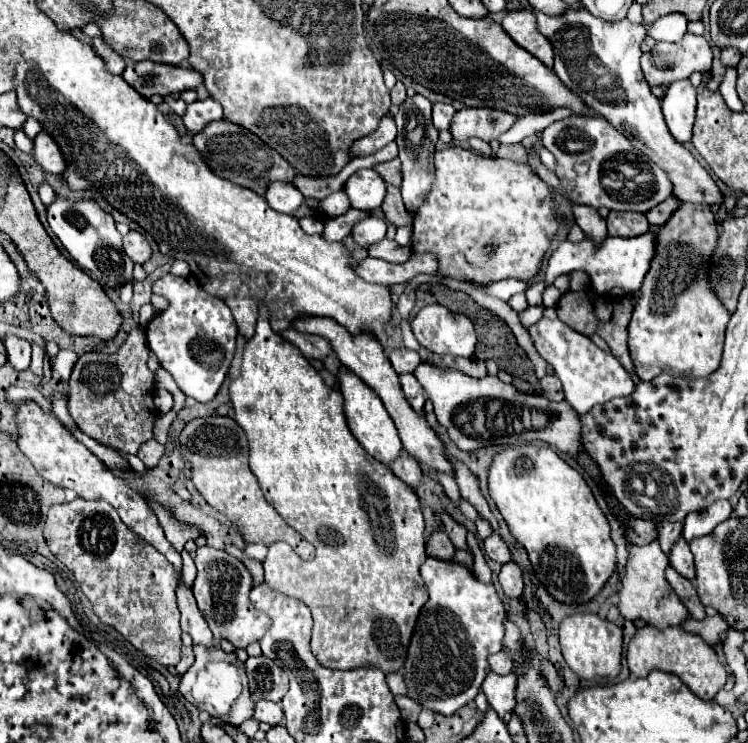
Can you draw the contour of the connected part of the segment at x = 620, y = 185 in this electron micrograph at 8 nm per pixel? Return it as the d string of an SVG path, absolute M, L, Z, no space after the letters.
M599 116L563 118L543 130L541 142L555 156L557 176L561 180L561 194L577 204L585 204L595 210L605 206L609 210L647 212L673 194L673 184L669 182L669 176L665 174L665 170L661 170L661 166L653 164L645 154L641 154L641 150L633 148L631 142L625 140L625 136L621 132L613 130L613 126L609 126L609 122L605 122L605 118L599 118Z

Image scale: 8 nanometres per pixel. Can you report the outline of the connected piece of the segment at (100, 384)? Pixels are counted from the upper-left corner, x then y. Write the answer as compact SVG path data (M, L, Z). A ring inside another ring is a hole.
M135 328L129 332L127 340L119 346L115 354L107 352L85 352L79 356L79 360L73 366L71 378L69 378L69 414L75 420L75 424L91 438L95 438L101 444L119 448L129 454L137 454L139 446L153 438L153 422L157 418L157 410L153 404L153 372L147 368L149 348L145 344L145 332L141 328Z

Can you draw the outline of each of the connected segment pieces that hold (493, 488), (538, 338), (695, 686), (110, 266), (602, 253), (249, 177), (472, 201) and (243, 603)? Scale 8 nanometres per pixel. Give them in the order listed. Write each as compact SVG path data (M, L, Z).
M525 444L499 450L493 456L489 468L489 496L503 514L515 540L527 550L537 578L541 580L541 584L545 584L555 600L567 604L583 604L589 602L603 588L617 562L615 544L609 536L609 522L597 506L585 478L565 460L561 460L553 448L541 444Z
M543 317L530 326L528 332L535 342L539 355L557 372L557 378L561 380L565 390L565 400L571 404L575 412L585 414L597 404L605 404L617 396L633 394L635 382L619 364L619 360L611 352L603 352L591 340L585 339L585 342L580 344L579 333L559 319L550 320Z
M643 626L635 632L627 648L627 664L633 676L645 678L651 670L673 672L679 676L693 694L701 700L713 700L715 694L725 686L727 672L721 664L713 646L709 646L701 636L683 630L681 626L669 626L667 630L659 630L655 626Z
M57 196L57 200L47 208L47 222L71 258L103 288L119 290L125 282L133 280L133 262L123 252L121 234L117 232L113 218L103 212L99 204L93 200L67 200Z
M647 232L635 238L613 238L607 236L601 244L593 238L583 238L581 242L573 244L571 240L561 240L557 250L549 258L545 282L551 284L553 278L565 272L583 270L591 280L591 290L603 298L623 298L641 288L641 282L649 270L649 262L653 258L653 234Z
M229 120L209 122L209 126L205 126L201 132L197 132L193 136L193 144L203 154L203 160L217 176L221 176L229 182L235 182L243 188L249 188L257 194L265 194L267 186L275 180L291 182L295 178L293 166L289 166L289 162L285 162L285 158L281 158L281 154L277 154L273 148L269 148L265 142L261 142L253 132L233 124Z
M449 146L435 152L435 180L425 202L413 214L413 254L433 254L439 262L439 274L459 282L489 284L505 278L531 280L557 232L557 220L549 186L531 170L529 164L519 164L501 158L483 158L471 150Z
M209 546L197 548L195 566L197 566L197 578L193 584L193 594L215 640L225 638L235 648L245 648L249 642L259 640L269 628L269 618L263 612L255 610L249 602L249 592L251 592L249 570L225 550L215 550Z

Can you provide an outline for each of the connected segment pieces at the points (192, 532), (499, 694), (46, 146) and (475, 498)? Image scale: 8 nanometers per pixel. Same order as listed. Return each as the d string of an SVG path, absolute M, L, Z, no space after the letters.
M153 504L151 506L159 518L159 524L167 536L167 540L171 542L171 546L177 550L177 552L183 552L183 546L187 540L195 540L199 536L199 530L193 528L193 526L187 526L187 524L181 524L177 522L165 508Z
M489 674L483 682L483 692L489 700L489 706L503 718L507 712L511 712L517 706L517 676L507 674L507 676L497 676Z
M39 132L33 140L33 158L35 162L43 168L43 172L47 174L63 174L65 170L65 162L63 162L63 154L57 148L57 144L53 142L53 138L49 138L47 132Z
M453 460L453 466L455 466L455 470L457 470L455 480L457 480L457 484L459 484L461 496L477 508L479 516L491 524L493 532L499 532L499 524L497 524L495 516L493 516L493 512L491 512L491 508L489 508L487 500L485 500L485 498L481 496L481 492L479 492L479 482L477 482L477 478L469 472L469 468L467 468L465 464L461 464L461 462L455 462L455 460Z

